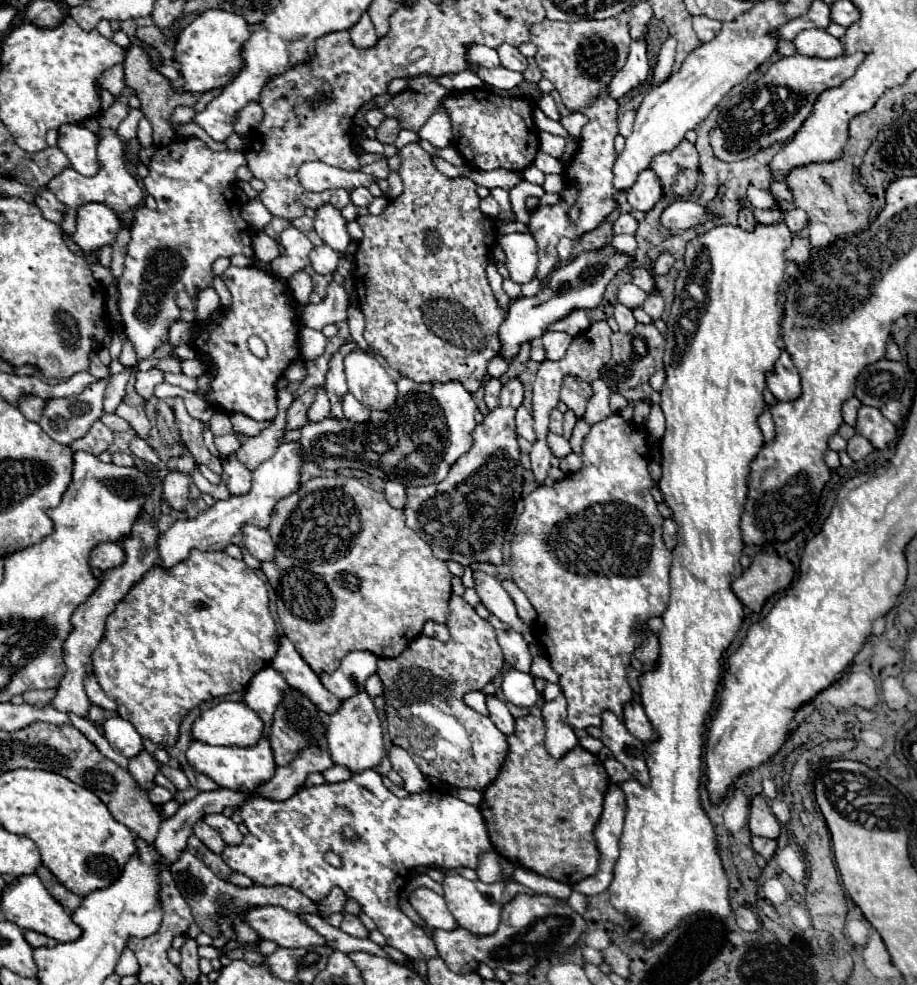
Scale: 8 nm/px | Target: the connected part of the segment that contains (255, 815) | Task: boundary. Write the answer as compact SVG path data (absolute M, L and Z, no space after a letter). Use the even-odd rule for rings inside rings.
M376 770L362 772L360 776L352 776L346 782L312 786L310 790L304 788L284 802L248 798L248 802L240 806L240 812L250 834L244 836L244 842L240 846L226 846L222 852L222 860L234 872L248 876L258 886L290 886L314 902L324 900L332 886L340 886L348 898L360 902L364 914L368 914L376 922L388 946L402 950L412 960L430 960L432 956L438 956L438 952L432 938L428 938L424 930L418 928L398 908L398 892L402 890L408 872L426 864L444 868L476 868L478 856L486 850L492 850L488 830L478 806L470 806L458 800L456 796L438 790L398 798L392 792L388 792ZM362 790L368 790L372 796L376 796L380 804L374 806L370 800L366 800ZM328 850L340 856L340 868L334 868L324 860L324 854Z

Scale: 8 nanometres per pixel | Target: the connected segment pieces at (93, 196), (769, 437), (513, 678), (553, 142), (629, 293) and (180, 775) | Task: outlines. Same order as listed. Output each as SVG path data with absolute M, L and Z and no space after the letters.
M102 130L100 136L98 136L98 140L100 140L100 144L98 144L100 172L96 176L88 178L88 176L82 176L76 170L68 168L60 176L52 178L46 188L50 192L54 192L56 198L60 202L64 202L72 210L76 210L76 208L80 208L82 204L88 204L88 202L100 202L100 204L110 206L114 212L122 214L122 212L138 206L142 202L142 198L144 198L144 192L142 192L138 180L126 168L126 162L124 162L124 144L116 136L116 132L114 130Z
M768 408L764 410L764 414L760 414L758 424L760 424L760 430L762 430L766 442L772 442L774 436L776 436L776 432L774 432L774 422L772 422L772 416L770 416L770 410Z
M510 670L502 680L502 692L514 706L530 708L538 702L540 694L534 688L534 680L530 674L524 674L520 670Z
M540 132L540 148L554 156L554 158L560 158L562 152L564 152L564 144L566 140L560 138L560 136L554 136L554 134L548 134L548 132Z
M622 284L620 292L618 292L618 300L628 308L640 308L648 296L650 294L644 292L642 288L638 288L636 284Z
M164 766L164 768L160 768L160 772L178 788L178 790L186 790L188 786L190 786L190 782L188 782L188 778L186 778L186 774L180 770L180 768L170 768L170 766Z

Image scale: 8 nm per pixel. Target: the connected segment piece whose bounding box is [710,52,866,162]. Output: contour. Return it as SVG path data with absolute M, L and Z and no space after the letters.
M864 52L828 60L794 54L774 62L758 82L748 84L742 94L730 100L730 106L720 110L718 128L710 134L710 144L716 158L724 162L736 162L752 156L768 144L782 142L794 136L812 112L812 106L818 96L850 78L864 58Z

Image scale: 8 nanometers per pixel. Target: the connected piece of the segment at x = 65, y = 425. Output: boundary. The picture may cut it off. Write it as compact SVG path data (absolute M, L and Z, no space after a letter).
M106 380L92 382L82 394L70 398L48 398L40 428L58 444L70 446L74 440L86 436L90 426L102 416Z

